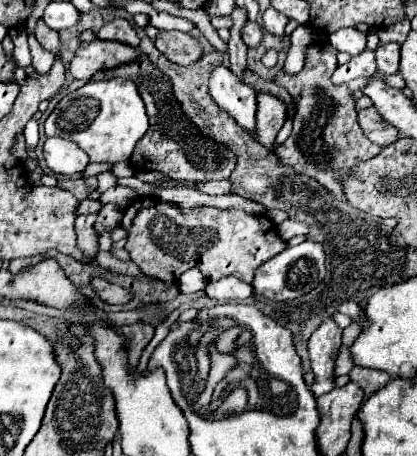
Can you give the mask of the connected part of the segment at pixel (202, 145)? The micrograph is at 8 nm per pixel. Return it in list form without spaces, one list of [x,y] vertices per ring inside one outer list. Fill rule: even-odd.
[[[136,59],[126,65],[102,71],[94,75],[96,79],[112,79],[112,77],[128,77],[138,85],[140,95],[146,101],[146,111],[150,117],[150,129],[146,135],[136,143],[134,153],[130,157],[130,167],[138,173],[144,171],[160,171],[176,181],[214,181],[214,179],[228,179],[236,167],[236,155],[228,145],[216,143],[214,139],[202,135],[198,127],[184,115],[178,99],[172,93],[172,81],[150,61],[150,59]]]

